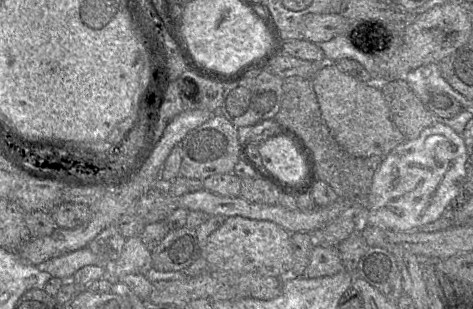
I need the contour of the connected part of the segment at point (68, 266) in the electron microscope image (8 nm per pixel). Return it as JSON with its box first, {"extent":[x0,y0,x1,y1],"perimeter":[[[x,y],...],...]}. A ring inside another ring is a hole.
{"extent":[38,246,99,281],"perimeter":[[[87,246],[49,259],[38,265],[38,268],[49,273],[52,277],[70,281],[77,270],[93,264],[99,264],[98,257]]]}

